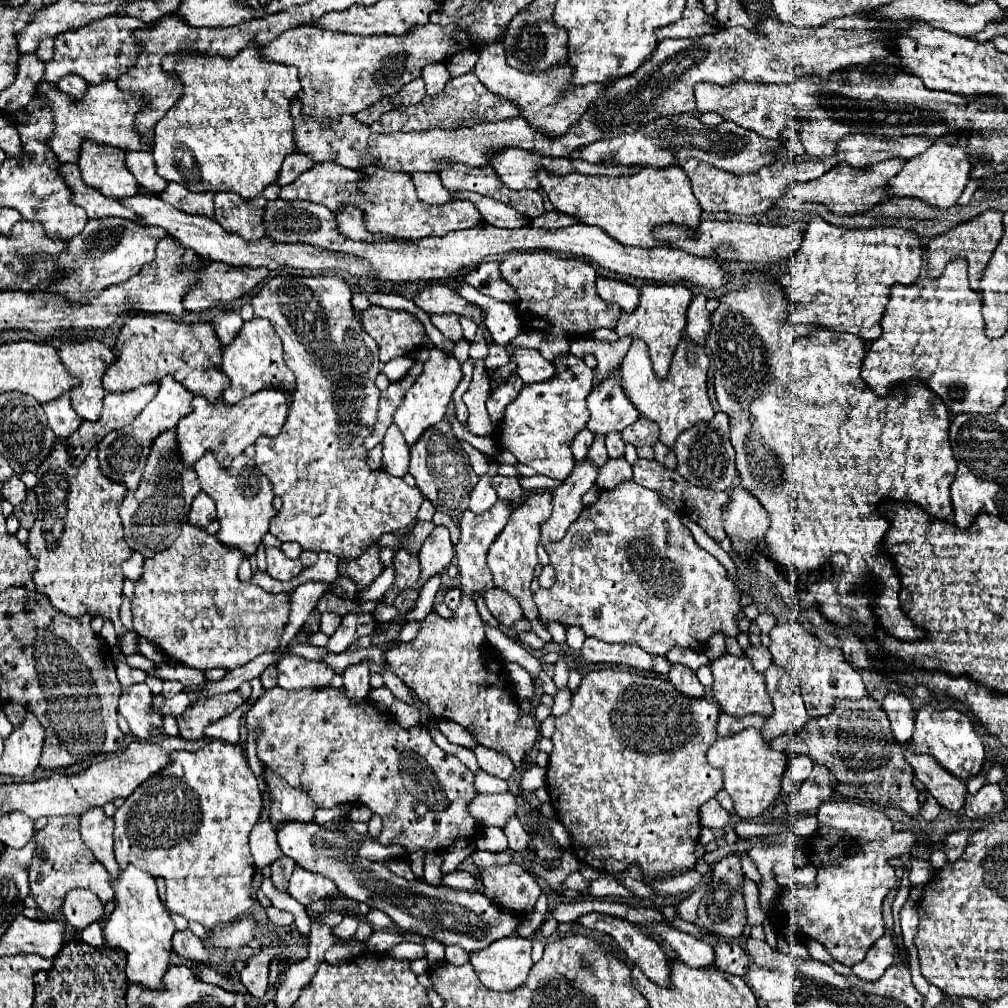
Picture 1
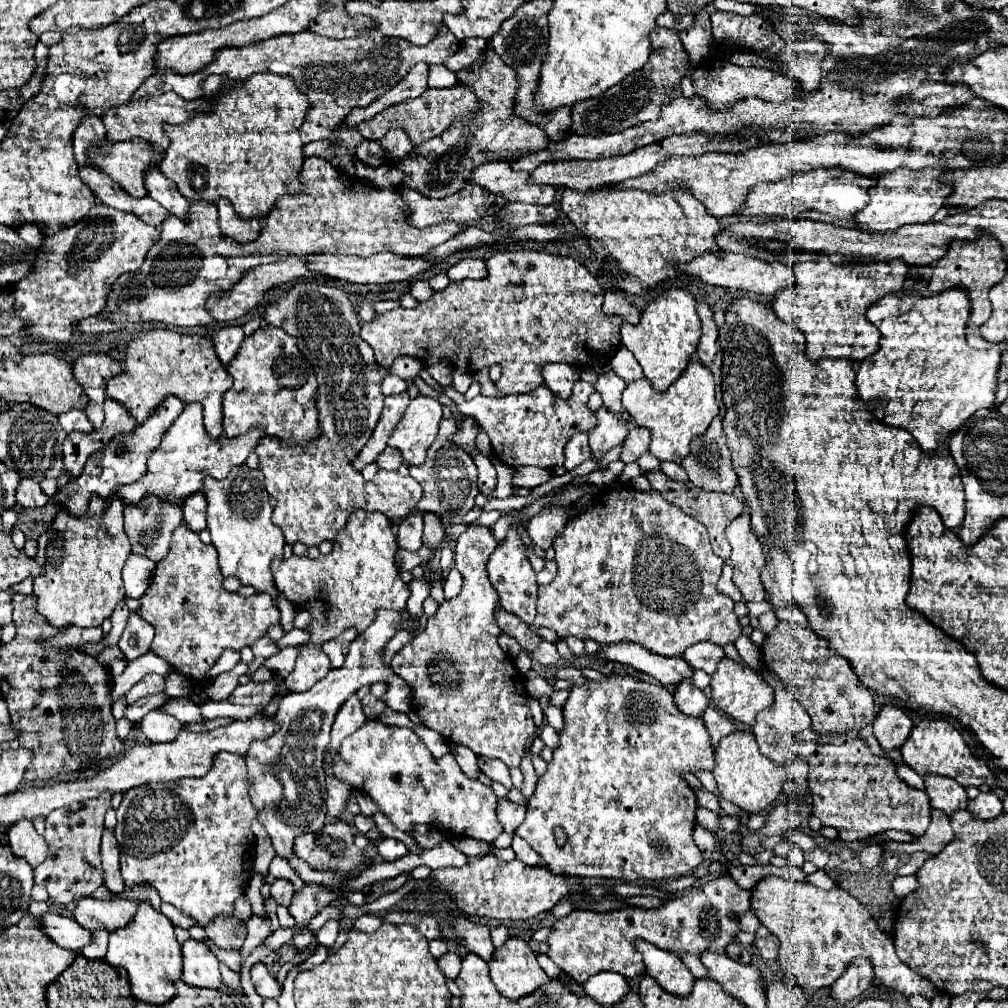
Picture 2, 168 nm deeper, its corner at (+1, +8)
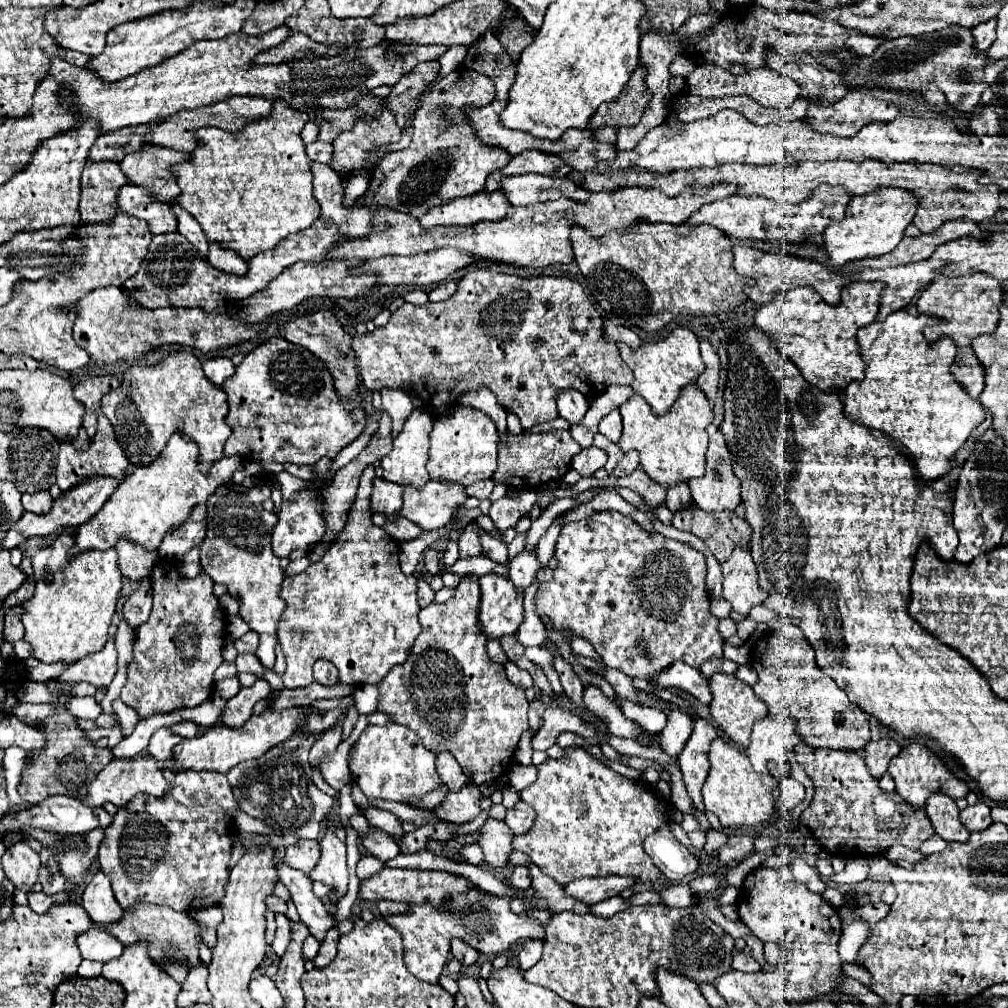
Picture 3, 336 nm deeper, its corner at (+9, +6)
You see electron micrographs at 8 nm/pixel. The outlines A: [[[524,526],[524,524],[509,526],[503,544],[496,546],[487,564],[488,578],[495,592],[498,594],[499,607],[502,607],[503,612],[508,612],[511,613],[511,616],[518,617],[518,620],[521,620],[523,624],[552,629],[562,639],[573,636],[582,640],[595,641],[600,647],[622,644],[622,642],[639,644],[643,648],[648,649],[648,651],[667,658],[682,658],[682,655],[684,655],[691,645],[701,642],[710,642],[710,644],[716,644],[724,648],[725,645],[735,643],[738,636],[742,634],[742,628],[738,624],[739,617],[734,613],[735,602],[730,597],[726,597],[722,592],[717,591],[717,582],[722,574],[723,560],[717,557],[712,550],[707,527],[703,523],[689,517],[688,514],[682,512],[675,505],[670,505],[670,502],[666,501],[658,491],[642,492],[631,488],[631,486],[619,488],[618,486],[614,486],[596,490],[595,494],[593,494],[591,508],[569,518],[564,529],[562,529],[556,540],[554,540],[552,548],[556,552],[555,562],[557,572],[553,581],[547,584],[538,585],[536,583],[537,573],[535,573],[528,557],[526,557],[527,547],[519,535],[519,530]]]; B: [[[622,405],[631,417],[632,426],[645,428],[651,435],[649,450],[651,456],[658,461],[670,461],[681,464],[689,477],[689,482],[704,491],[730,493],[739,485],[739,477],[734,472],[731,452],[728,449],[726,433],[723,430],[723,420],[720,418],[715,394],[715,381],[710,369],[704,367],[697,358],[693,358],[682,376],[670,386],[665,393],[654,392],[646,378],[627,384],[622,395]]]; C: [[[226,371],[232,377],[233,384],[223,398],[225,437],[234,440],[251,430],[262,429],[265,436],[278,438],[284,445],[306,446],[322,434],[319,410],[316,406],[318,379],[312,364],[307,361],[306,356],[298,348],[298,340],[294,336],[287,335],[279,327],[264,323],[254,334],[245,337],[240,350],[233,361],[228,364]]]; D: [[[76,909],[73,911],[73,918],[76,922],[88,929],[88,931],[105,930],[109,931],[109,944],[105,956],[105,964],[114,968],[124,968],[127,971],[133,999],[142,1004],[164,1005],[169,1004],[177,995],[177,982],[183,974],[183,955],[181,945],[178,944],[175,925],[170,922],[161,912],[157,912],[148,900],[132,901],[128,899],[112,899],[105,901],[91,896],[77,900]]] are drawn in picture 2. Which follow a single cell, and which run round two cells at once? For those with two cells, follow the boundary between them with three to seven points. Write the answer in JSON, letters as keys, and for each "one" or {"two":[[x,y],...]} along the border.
{"A":{"two":[[539,585],[536,590],[536,614],[533,625]]},"B":{"two":[[717,415],[709,423],[708,428],[689,445],[689,454],[681,464]]},"C":"one","D":{"two":[[139,902],[130,922],[122,928],[116,928],[109,932]]}}

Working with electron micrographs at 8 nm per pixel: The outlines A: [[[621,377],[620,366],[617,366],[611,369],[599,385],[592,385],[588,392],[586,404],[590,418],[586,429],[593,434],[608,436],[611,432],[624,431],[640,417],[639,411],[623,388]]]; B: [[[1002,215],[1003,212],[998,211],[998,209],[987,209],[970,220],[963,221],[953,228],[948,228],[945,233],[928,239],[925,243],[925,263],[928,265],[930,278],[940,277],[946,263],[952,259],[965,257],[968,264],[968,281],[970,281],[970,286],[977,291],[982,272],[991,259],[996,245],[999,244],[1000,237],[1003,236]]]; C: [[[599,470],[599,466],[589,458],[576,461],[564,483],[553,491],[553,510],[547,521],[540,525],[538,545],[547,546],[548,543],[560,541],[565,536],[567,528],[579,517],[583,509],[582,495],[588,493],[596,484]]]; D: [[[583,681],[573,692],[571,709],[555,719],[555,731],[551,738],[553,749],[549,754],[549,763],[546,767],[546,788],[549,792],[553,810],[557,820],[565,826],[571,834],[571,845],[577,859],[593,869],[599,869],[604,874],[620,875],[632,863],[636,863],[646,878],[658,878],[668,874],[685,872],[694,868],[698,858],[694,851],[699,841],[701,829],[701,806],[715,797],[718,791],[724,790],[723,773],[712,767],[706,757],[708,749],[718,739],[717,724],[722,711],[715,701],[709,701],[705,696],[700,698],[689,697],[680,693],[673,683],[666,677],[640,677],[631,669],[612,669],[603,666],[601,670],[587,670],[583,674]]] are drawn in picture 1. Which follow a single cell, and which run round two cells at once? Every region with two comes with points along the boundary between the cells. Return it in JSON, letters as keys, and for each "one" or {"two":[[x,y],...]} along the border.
{"A":"one","B":"one","C":"one","D":"one"}

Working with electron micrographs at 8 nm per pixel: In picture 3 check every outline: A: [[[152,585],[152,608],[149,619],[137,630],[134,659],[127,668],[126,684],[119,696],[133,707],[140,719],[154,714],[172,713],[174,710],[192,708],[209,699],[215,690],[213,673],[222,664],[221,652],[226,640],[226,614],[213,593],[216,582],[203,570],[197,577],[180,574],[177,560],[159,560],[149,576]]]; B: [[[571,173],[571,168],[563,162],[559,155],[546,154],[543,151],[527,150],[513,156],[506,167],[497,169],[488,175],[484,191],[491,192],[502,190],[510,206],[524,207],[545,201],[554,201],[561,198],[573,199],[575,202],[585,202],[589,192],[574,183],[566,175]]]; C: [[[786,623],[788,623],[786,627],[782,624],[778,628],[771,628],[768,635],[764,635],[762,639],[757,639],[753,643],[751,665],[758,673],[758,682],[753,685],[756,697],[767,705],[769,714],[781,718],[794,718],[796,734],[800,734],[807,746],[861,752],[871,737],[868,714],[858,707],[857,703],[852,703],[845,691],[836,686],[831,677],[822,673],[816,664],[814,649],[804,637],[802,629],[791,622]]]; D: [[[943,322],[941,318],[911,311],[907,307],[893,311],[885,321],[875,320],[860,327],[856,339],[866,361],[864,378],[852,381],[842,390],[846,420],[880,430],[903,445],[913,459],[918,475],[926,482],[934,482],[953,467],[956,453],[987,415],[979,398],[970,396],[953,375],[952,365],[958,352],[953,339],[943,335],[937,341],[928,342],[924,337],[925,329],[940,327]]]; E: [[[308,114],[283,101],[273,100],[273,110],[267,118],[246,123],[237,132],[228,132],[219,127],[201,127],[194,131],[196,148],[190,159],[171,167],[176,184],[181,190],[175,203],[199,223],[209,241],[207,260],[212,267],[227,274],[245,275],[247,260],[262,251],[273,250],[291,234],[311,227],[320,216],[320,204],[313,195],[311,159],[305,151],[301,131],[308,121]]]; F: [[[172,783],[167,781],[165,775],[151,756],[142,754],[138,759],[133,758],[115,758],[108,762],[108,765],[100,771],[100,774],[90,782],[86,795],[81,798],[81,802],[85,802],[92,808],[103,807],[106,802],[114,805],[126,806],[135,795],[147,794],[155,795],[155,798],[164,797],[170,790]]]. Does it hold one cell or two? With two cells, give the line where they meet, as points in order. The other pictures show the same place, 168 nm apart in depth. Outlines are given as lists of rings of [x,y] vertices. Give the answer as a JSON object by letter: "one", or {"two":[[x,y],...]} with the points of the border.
{"A":"one","B":{"two":[[565,176],[547,176],[537,173],[512,174],[500,180],[500,189]]},"C":"one","D":"one","E":{"two":[[209,242],[216,241],[222,246],[239,253],[246,260]]},"F":"one"}

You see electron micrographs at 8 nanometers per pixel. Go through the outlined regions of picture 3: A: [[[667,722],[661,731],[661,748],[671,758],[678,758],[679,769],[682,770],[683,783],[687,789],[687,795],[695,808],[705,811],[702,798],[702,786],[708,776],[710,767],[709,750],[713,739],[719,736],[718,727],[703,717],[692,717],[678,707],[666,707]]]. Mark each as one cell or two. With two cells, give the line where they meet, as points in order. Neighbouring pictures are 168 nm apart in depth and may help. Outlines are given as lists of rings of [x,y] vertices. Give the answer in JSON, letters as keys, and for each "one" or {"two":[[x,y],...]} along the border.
{"A":{"two":[[694,717],[691,731],[677,755],[678,757]]}}

